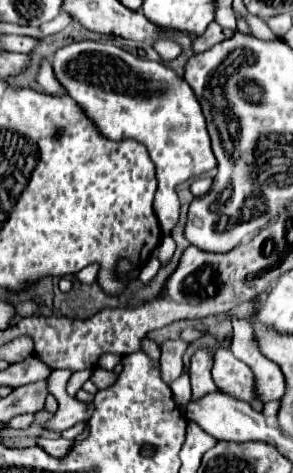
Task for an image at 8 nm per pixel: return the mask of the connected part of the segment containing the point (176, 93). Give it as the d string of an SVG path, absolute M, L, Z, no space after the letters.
M79 42L57 50L53 72L69 96L91 114L103 136L111 140L135 138L147 146L159 180L153 208L161 228L171 234L179 222L179 196L175 188L217 166L193 90L161 62L137 58L123 48L97 42Z

